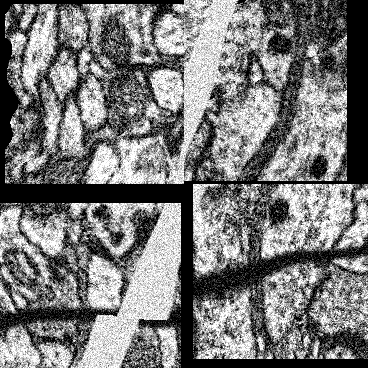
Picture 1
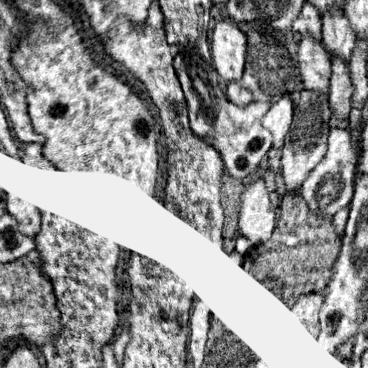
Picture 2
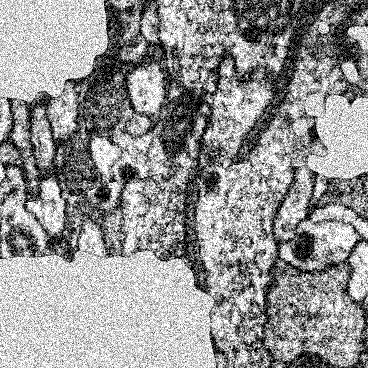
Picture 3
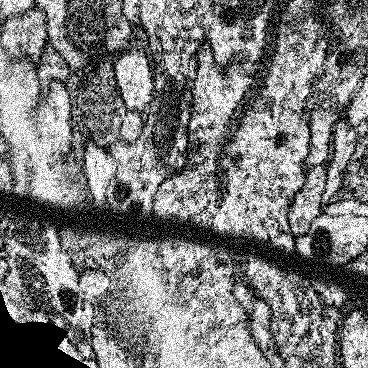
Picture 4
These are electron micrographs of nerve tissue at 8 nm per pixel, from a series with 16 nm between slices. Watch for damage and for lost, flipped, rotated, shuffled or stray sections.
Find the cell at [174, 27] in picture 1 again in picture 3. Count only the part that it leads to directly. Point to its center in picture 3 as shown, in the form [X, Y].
[150, 21]

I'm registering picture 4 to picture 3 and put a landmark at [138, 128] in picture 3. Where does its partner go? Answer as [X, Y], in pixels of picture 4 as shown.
[131, 131]

